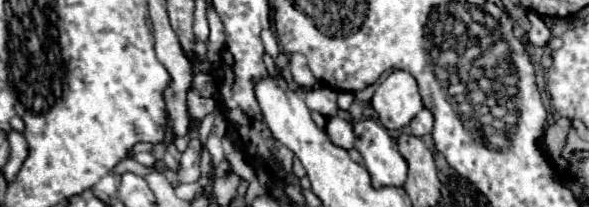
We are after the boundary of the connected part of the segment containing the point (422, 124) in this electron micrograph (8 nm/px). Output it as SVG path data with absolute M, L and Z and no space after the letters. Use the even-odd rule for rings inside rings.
M422 108L410 122L410 128L412 128L412 134L414 136L424 136L424 134L430 134L432 132L432 126L434 126L434 116L428 108Z

